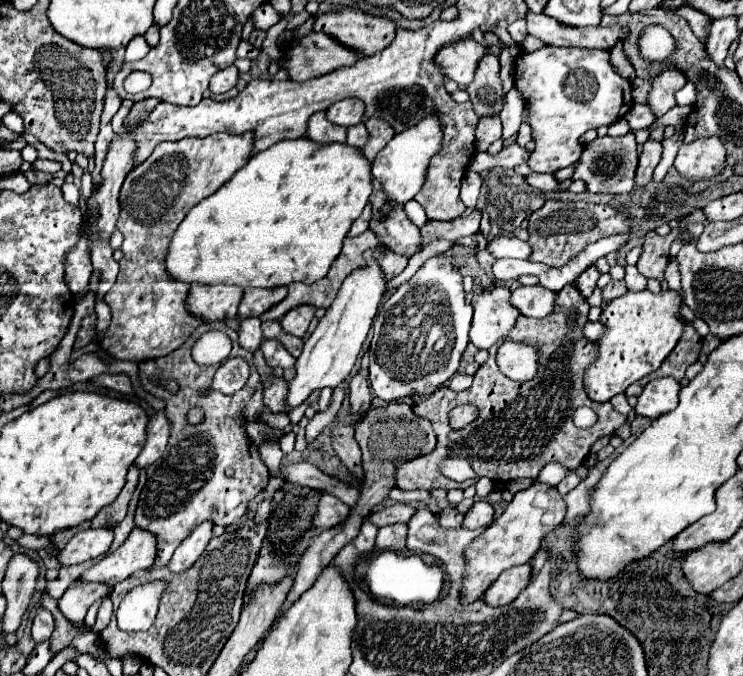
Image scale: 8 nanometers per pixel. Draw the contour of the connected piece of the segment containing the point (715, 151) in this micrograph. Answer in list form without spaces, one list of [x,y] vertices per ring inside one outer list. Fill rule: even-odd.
[[[717,136],[681,144],[675,168],[691,180],[711,180],[725,166],[725,146]]]

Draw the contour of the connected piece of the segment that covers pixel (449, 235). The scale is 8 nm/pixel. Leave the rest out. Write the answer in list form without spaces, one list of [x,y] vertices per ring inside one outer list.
[[[475,210],[467,218],[463,216],[463,218],[457,218],[453,222],[427,220],[425,226],[421,228],[421,242],[419,242],[421,246],[419,246],[419,250],[423,250],[433,240],[449,240],[449,242],[455,242],[459,238],[473,236],[479,230],[479,220],[481,220],[481,212],[479,210]]]

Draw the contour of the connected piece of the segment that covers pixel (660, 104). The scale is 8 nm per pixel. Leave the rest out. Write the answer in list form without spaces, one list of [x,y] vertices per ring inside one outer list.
[[[663,68],[659,76],[651,82],[651,92],[647,96],[647,104],[655,112],[657,118],[667,114],[675,106],[675,92],[687,84],[687,76],[679,68]]]

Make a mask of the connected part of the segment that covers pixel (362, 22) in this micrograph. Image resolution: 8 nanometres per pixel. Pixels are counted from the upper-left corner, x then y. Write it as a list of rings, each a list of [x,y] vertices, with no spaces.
[[[343,8],[337,14],[319,16],[313,24],[313,32],[323,32],[335,38],[345,48],[351,48],[363,56],[373,56],[385,50],[395,36],[391,20],[363,14],[361,10]]]

